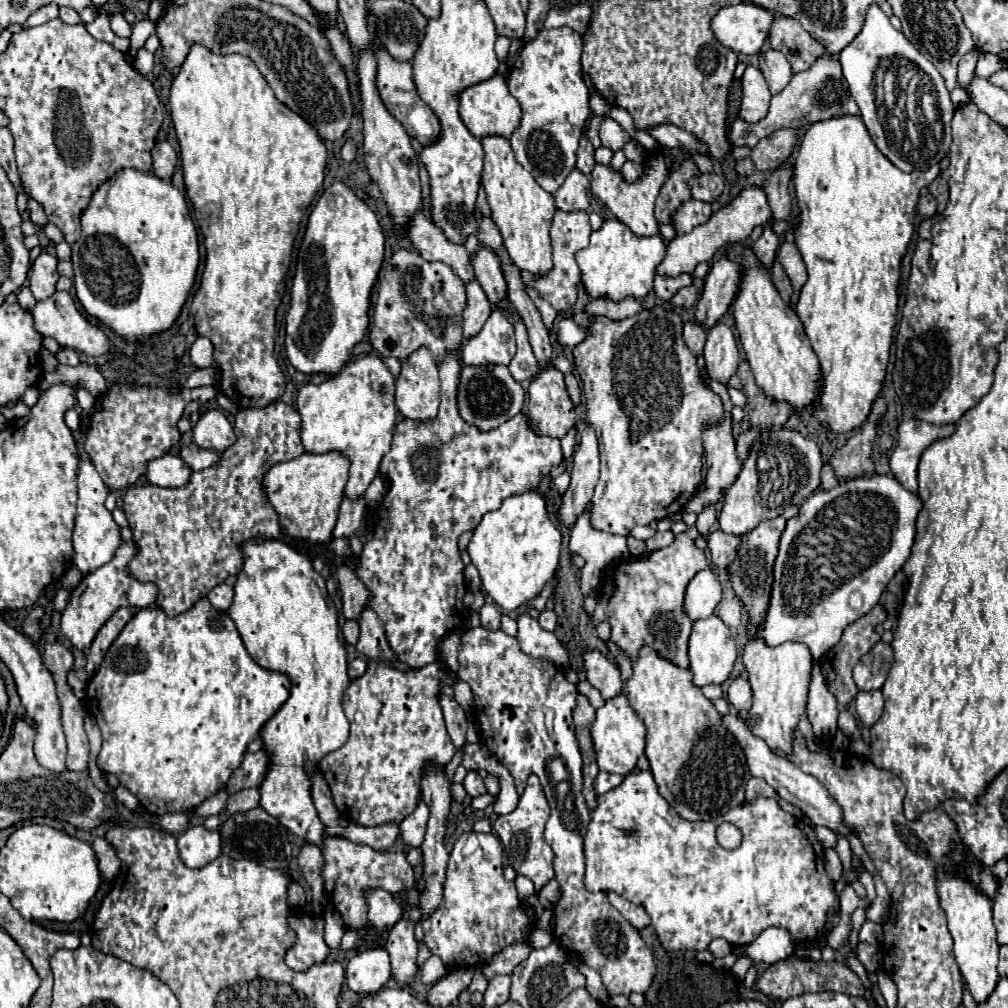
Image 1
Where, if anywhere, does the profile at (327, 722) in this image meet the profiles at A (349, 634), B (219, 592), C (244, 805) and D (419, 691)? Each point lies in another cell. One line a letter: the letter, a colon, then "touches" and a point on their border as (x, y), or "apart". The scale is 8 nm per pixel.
A: touches (343, 639)
B: touches (232, 598)
C: touches (259, 797)
D: touches (348, 728)

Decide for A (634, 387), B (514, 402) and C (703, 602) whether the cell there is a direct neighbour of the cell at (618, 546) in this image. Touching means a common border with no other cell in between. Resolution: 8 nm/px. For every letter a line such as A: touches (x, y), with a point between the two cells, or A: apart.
A: touches (602, 530)
B: apart
C: apart

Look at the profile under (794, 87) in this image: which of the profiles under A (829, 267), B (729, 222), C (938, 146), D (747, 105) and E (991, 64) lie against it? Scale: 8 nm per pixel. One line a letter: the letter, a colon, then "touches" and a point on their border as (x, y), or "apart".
A: touches (833, 116)
B: apart
C: touches (848, 85)
D: touches (758, 120)
E: apart

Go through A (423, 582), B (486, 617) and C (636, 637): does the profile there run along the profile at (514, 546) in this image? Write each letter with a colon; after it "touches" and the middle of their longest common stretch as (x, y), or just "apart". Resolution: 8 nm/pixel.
A: touches (500, 504)
B: touches (497, 606)
C: apart

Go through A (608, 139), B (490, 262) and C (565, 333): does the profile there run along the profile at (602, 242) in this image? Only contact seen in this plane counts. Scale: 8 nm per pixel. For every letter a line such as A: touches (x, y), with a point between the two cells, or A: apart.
A: apart
B: apart
C: apart

